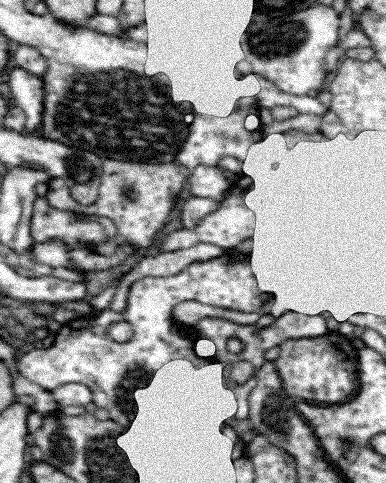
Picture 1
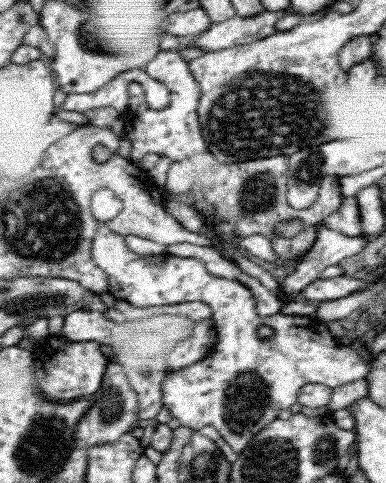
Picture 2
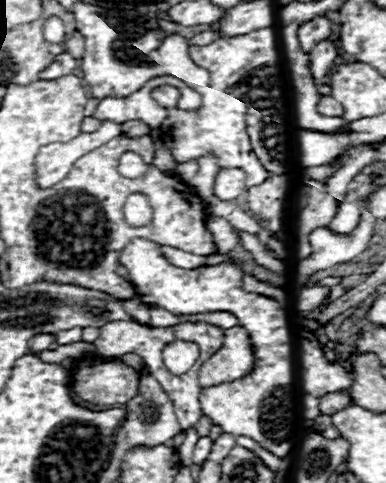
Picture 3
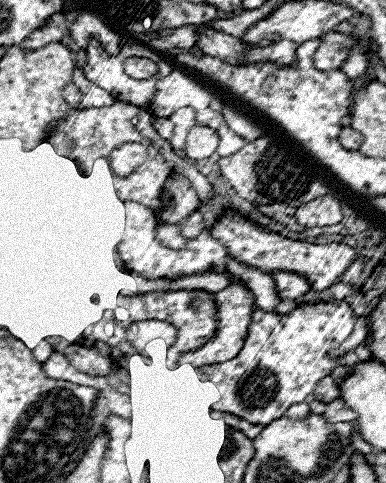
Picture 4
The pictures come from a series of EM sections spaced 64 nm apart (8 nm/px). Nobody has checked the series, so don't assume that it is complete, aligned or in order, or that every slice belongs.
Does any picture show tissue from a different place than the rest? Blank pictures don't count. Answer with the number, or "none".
none

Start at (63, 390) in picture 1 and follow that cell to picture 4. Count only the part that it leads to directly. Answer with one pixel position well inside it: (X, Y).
(326, 391)

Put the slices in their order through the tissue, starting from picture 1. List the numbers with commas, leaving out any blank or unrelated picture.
1, 2, 3, 4

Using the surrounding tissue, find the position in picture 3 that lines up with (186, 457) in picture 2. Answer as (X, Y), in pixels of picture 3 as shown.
(222, 469)

